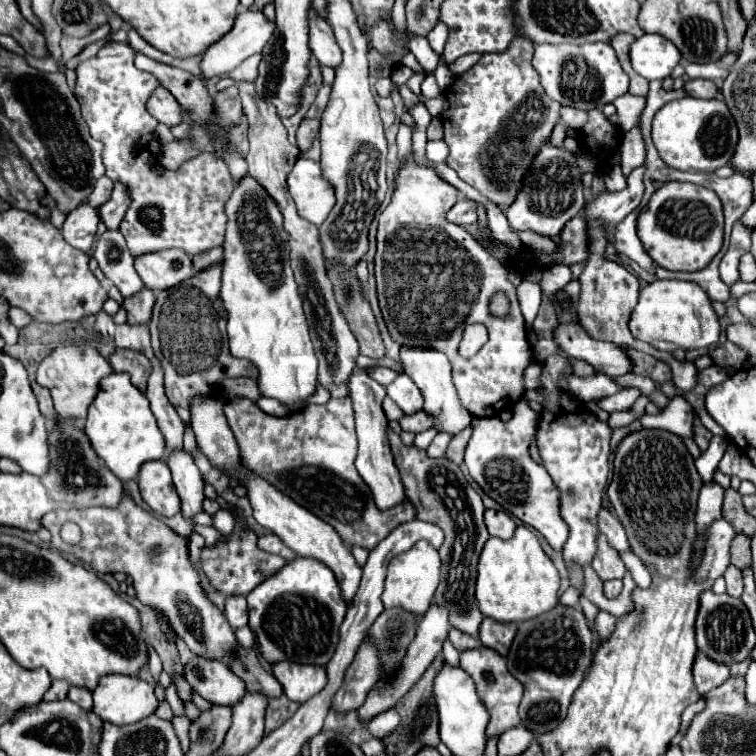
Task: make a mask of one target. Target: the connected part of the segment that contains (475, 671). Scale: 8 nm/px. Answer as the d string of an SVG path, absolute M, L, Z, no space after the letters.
M480 646L480 648L474 648L474 650L464 650L464 652L460 652L460 668L474 678L474 682L478 686L478 694L480 694L484 706L490 712L488 738L498 736L506 728L514 728L514 726L520 724L518 704L522 700L522 686L508 672L508 666L506 666L506 658L504 656L500 656L496 650L486 648L486 646Z

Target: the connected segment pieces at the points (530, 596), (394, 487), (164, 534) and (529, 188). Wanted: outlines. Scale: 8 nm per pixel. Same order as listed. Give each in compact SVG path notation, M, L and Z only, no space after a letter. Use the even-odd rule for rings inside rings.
M520 526L510 540L490 538L480 554L476 578L476 604L480 612L498 622L524 622L536 618L558 604L560 576L552 560L544 554L536 534Z
M356 370L350 378L350 398L354 402L354 412L356 412L356 434L358 434L358 458L356 458L356 470L370 488L376 508L378 510L390 510L406 500L404 494L404 484L400 480L400 474L396 470L396 464L392 462L392 452L388 446L386 438L386 424L388 418L382 410L382 400L386 396L386 390L368 378L364 370Z
M126 492L122 494L122 502L116 508L94 506L84 510L54 510L46 514L40 524L50 530L52 548L74 554L76 558L90 564L96 572L128 574L132 578L136 598L166 618L170 630L180 640L184 640L194 654L210 660L224 660L226 654L232 654L238 648L228 620L210 602L204 588L200 586L200 574L190 560L188 538L180 536L162 520L136 506L132 496ZM68 520L76 522L82 530L82 540L76 546L70 546L60 538L60 526Z
M544 146L536 156L532 168L524 178L524 186L516 196L516 202L506 210L506 218L512 230L532 230L546 238L560 236L568 220L572 220L586 204L584 188L580 182L580 168L576 166L574 154L564 148Z

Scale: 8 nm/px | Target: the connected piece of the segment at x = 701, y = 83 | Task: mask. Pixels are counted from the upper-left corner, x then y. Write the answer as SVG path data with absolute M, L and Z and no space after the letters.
M688 80L684 84L684 90L692 98L716 98L718 92L720 92L716 88L716 84L710 82L710 80Z

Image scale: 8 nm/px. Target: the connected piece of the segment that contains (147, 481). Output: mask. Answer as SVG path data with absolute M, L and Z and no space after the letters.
M164 460L146 462L138 474L142 500L160 516L172 518L180 512L180 498L172 484L170 468Z

